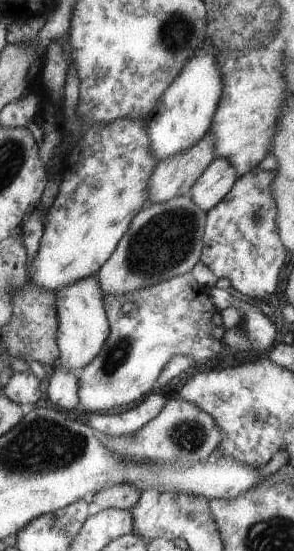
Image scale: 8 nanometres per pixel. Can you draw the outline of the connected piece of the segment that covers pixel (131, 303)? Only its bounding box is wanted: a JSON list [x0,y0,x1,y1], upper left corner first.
[76,272,225,414]

